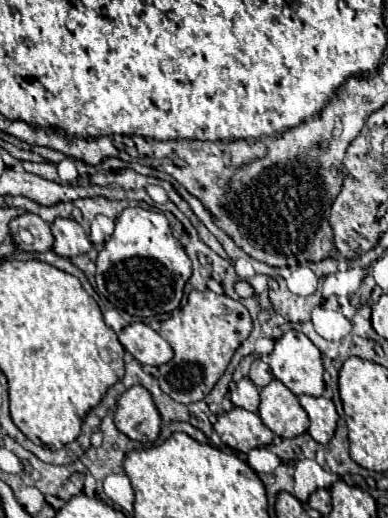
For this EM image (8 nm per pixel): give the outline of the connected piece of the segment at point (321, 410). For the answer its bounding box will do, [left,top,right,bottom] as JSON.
[301,396,339,444]

